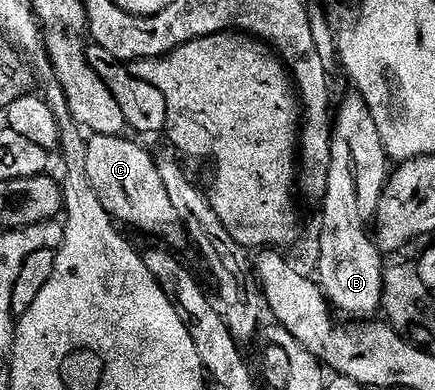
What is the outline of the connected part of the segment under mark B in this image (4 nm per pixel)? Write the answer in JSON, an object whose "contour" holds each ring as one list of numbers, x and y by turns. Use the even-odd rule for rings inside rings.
{"contour":[[352,91,344,102,339,102,332,126,332,158,330,183,322,202,320,213,320,277,318,284,337,314,345,313,348,319,372,319,381,312,384,299,385,258,379,245,370,236,376,219,376,207,390,176,390,162,378,135,378,123,359,93]]}

